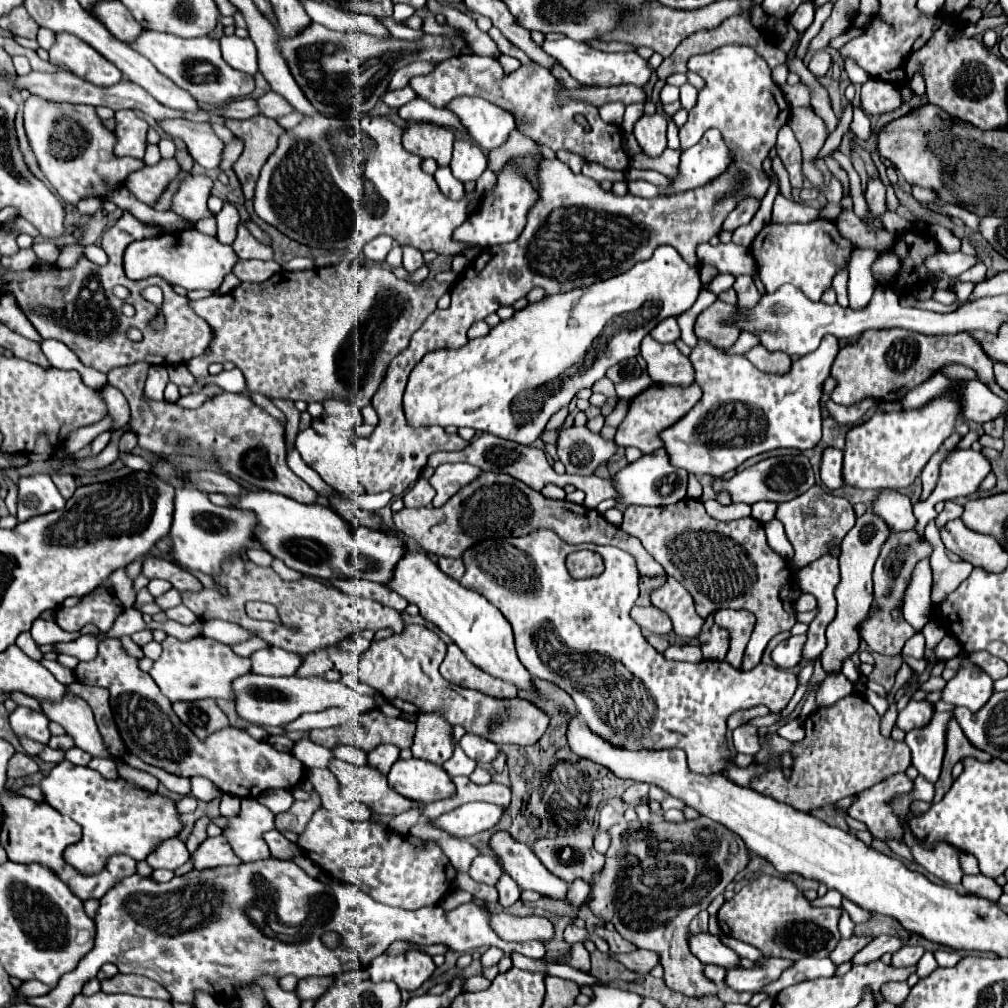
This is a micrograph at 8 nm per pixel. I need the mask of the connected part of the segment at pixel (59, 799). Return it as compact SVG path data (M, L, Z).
M69 761L57 763L51 773L39 783L45 801L61 815L69 815L83 829L81 843L67 847L65 861L81 873L97 873L105 867L109 855L129 855L137 861L145 861L159 843L177 837L183 829L179 811L167 795L159 791L147 791L121 777L105 779L89 767L77 767Z

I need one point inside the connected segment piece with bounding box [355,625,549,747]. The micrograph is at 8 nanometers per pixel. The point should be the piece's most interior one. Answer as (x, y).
(404, 668)

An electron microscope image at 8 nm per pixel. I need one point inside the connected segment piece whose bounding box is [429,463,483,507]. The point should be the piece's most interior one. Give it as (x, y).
(448, 479)

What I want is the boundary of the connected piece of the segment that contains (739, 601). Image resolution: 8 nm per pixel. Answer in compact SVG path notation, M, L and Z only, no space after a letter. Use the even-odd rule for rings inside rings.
M683 499L669 507L629 505L621 529L637 537L653 559L661 563L665 573L691 591L695 609L703 619L719 609L747 609L757 617L741 671L757 667L767 643L777 633L789 631L795 625L795 617L783 609L779 599L779 589L791 581L791 571L785 559L767 545L763 525L757 519L745 517L723 523L709 517L701 501Z

